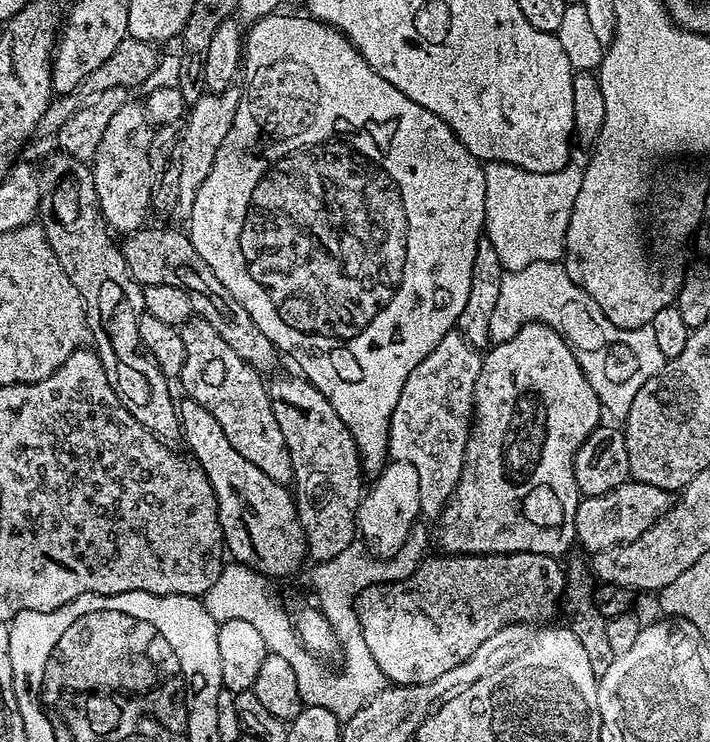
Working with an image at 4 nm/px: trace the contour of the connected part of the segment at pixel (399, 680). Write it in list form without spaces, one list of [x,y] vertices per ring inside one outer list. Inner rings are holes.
[[[537,552],[439,555],[429,555],[416,567],[414,574],[410,574],[404,580],[395,581],[393,584],[371,584],[366,590],[362,590],[362,594],[356,600],[356,613],[358,614],[358,622],[362,626],[362,636],[366,638],[366,646],[369,647],[370,654],[374,654],[374,662],[378,662],[378,670],[382,670],[385,681],[391,682],[393,685],[403,686],[434,682],[438,678],[442,678],[442,674],[446,674],[446,670],[454,670],[454,666],[466,662],[466,658],[470,658],[470,654],[474,654],[474,650],[478,650],[478,646],[482,646],[482,642],[486,642],[486,638],[498,634],[498,630],[511,624],[525,626],[524,624],[532,624],[535,620],[544,620],[555,608],[557,611],[558,605],[561,603],[566,572],[562,564],[559,564],[561,561],[557,557]]]

